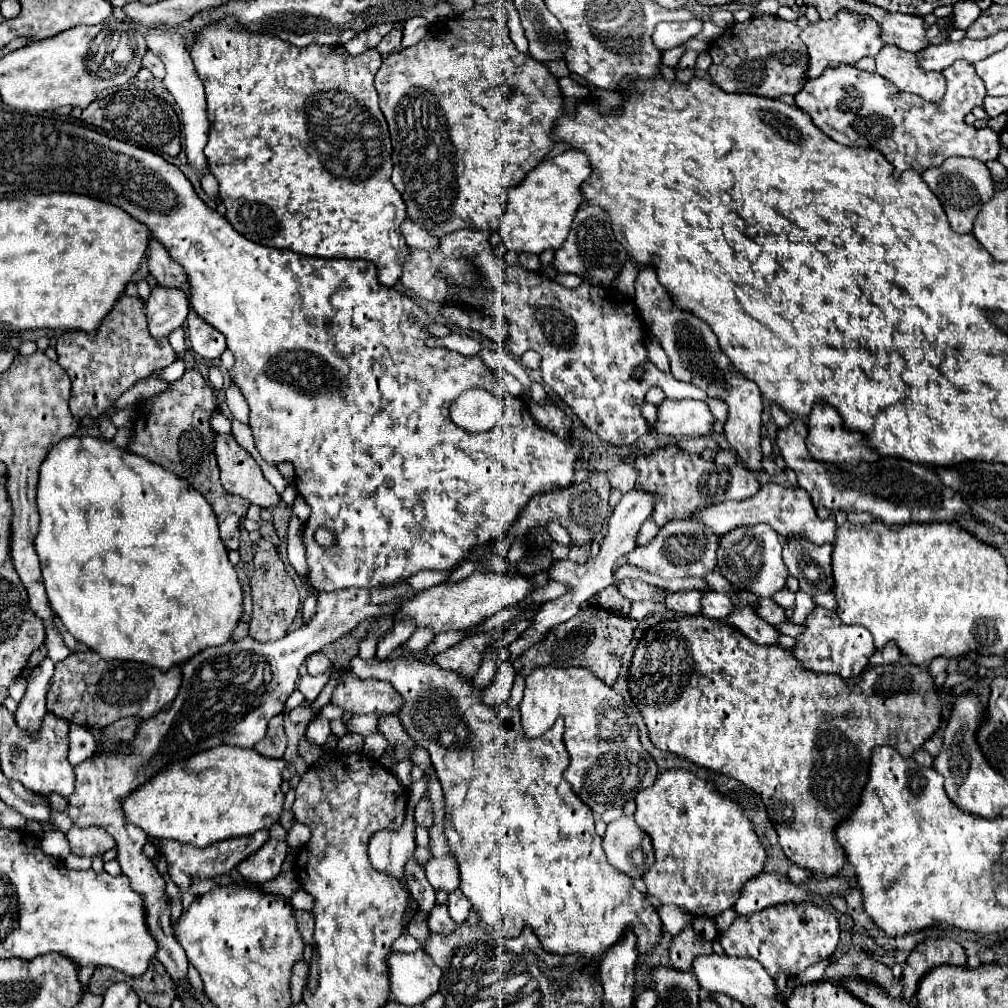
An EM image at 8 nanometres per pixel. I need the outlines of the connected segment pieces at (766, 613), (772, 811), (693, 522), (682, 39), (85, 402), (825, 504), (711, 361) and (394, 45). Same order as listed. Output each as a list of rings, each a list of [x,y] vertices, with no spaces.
[[[760,601],[760,609],[756,609],[756,613],[772,625],[782,625],[786,621],[786,609],[774,601]]]
[[[690,615],[690,617],[676,617],[668,619],[662,625],[648,627],[642,641],[638,643],[630,669],[628,669],[628,691],[634,701],[634,705],[640,709],[642,719],[648,727],[648,737],[654,743],[654,747],[676,753],[678,757],[684,757],[700,767],[720,771],[728,777],[734,777],[742,781],[746,787],[756,791],[770,815],[770,821],[774,823],[774,829],[778,833],[778,841],[784,849],[784,855],[796,863],[802,869],[808,869],[812,873],[824,873],[826,877],[836,875],[842,865],[846,863],[844,851],[840,845],[834,841],[834,829],[836,825],[846,819],[854,807],[860,803],[860,793],[868,781],[868,765],[870,765],[870,753],[876,745],[892,745],[898,749],[902,755],[912,755],[914,749],[918,749],[938,727],[940,727],[940,701],[938,693],[934,689],[934,681],[928,675],[926,667],[912,665],[912,663],[892,663],[892,665],[878,665],[872,667],[870,671],[864,671],[864,677],[858,677],[858,683],[854,681],[844,681],[840,675],[824,675],[824,673],[812,673],[796,661],[792,651],[784,649],[782,645],[758,645],[744,637],[736,627],[724,623],[724,621],[712,621],[710,617],[704,615]]]
[[[676,519],[664,525],[650,545],[636,547],[628,555],[628,563],[648,573],[660,575],[660,577],[700,577],[704,579],[710,571],[716,569],[718,547],[720,547],[720,537],[712,531],[712,527],[704,525],[698,519]]]
[[[694,19],[688,23],[658,23],[654,29],[654,35],[652,35],[652,41],[654,41],[656,49],[666,51],[666,49],[686,43],[696,33],[700,33],[700,29],[702,29],[700,19]]]
[[[124,295],[112,313],[100,323],[96,333],[64,333],[56,345],[58,363],[72,379],[70,411],[76,419],[102,415],[136,381],[150,377],[176,359],[168,339],[152,341],[146,323],[144,303],[138,297]]]
[[[794,419],[786,429],[778,431],[778,447],[790,469],[798,475],[798,485],[806,489],[812,497],[818,517],[826,519],[836,515],[840,509],[848,511],[866,511],[876,519],[888,523],[932,523],[932,521],[952,521],[956,513],[968,511],[968,505],[958,493],[944,487],[938,475],[920,465],[898,457],[882,457],[876,463],[858,463],[858,465],[834,465],[816,461],[806,449],[808,429],[802,419]]]
[[[640,269],[638,279],[636,279],[634,301],[644,323],[650,325],[652,333],[658,337],[662,349],[666,351],[670,359],[672,375],[680,381],[692,381],[694,385],[700,385],[708,393],[708,397],[720,397],[722,401],[728,401],[730,413],[724,425],[724,435],[728,443],[736,449],[746,469],[750,469],[756,475],[764,473],[764,467],[762,467],[764,455],[762,455],[762,445],[760,445],[762,441],[762,431],[760,431],[762,395],[756,389],[756,383],[744,379],[742,373],[728,361],[726,353],[722,353],[718,345],[716,335],[704,321],[672,307],[672,301],[666,295],[666,289],[658,283],[654,269]]]
[[[398,25],[398,27],[394,27],[382,41],[380,41],[380,45],[376,47],[382,55],[390,55],[390,53],[394,53],[394,51],[398,51],[400,49],[400,41],[402,41],[402,27]]]

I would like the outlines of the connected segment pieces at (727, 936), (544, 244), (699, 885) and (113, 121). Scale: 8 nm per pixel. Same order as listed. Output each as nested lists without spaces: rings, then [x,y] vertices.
[[[806,901],[800,905],[780,903],[760,913],[738,915],[734,923],[722,933],[720,943],[726,955],[756,959],[768,973],[772,973],[772,977],[776,977],[778,971],[794,977],[808,965],[830,957],[838,945],[838,935],[838,919],[822,907]]]
[[[564,151],[554,159],[542,161],[532,169],[526,179],[508,191],[508,209],[502,217],[502,243],[508,251],[522,253],[542,253],[546,249],[560,249],[568,237],[572,219],[582,203],[580,185],[590,175],[590,161],[580,151]]]
[[[668,769],[662,771],[656,783],[636,795],[636,813],[634,819],[642,831],[652,837],[656,851],[656,865],[644,875],[648,893],[658,897],[662,905],[678,905],[694,915],[716,915],[730,907],[738,897],[744,881],[756,877],[764,869],[764,847],[760,845],[752,823],[746,819],[742,809],[732,803],[728,797],[720,795],[714,785],[698,779],[686,769]]]
[[[126,89],[104,99],[92,101],[86,109],[72,109],[72,119],[106,133],[114,139],[122,139],[126,143],[136,143],[138,147],[156,151],[160,155],[176,157],[180,153],[180,123],[178,117],[164,99],[156,97],[150,91]]]

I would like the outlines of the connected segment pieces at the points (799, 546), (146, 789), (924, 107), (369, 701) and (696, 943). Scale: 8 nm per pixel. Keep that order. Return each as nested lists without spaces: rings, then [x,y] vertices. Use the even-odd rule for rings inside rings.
[[[790,537],[784,545],[784,563],[788,565],[788,571],[792,577],[798,579],[800,591],[808,593],[810,597],[820,593],[832,593],[834,591],[834,579],[832,579],[832,545],[812,545],[810,541],[804,541],[800,537]],[[814,563],[822,569],[822,585],[812,585],[804,569]]]
[[[218,745],[172,765],[166,773],[158,773],[140,791],[124,799],[122,807],[126,819],[152,839],[174,839],[194,847],[208,847],[224,839],[254,835],[280,821],[284,769],[288,769],[284,759],[270,759],[254,749]]]
[[[956,61],[942,73],[948,87],[938,103],[928,103],[914,93],[902,93],[878,73],[862,71],[848,63],[826,69],[820,77],[810,79],[794,99],[800,109],[810,113],[814,125],[828,137],[850,147],[878,149],[898,173],[924,173],[954,155],[974,157],[984,163],[996,159],[1000,153],[1000,135],[990,127],[976,129],[964,123],[970,109],[982,105],[986,97],[984,83],[980,81],[974,65],[968,61]]]
[[[344,671],[332,695],[332,703],[352,715],[372,713],[376,717],[384,717],[398,715],[404,705],[404,699],[388,681],[356,679],[348,677]]]
[[[692,927],[684,929],[680,935],[676,935],[670,943],[670,961],[678,971],[690,973],[692,963],[700,955],[710,955],[712,953],[712,941],[704,941],[698,937]]]

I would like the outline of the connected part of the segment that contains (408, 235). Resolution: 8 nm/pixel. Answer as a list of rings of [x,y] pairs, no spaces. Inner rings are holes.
[[[406,219],[406,221],[402,223],[400,231],[402,231],[402,235],[404,235],[408,247],[426,249],[426,251],[428,251],[428,249],[430,249],[430,251],[438,249],[438,239],[434,239],[432,235],[428,235],[420,225],[416,225],[416,223],[410,221],[410,219]]]

